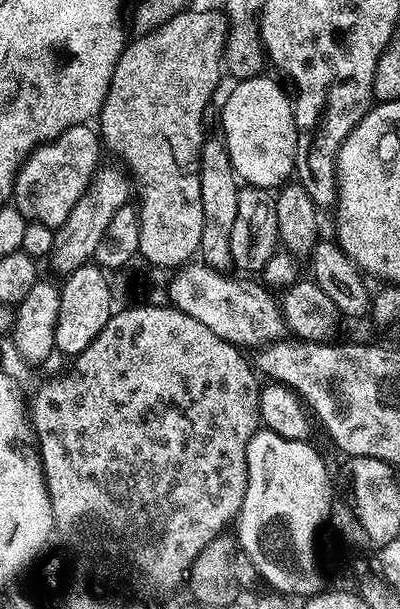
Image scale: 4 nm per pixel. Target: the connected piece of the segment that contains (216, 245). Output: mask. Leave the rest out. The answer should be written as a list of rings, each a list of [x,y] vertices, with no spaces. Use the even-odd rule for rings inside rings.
[[[208,135],[204,138],[204,145],[200,148],[200,186],[202,187],[202,239],[200,240],[199,260],[216,270],[231,270],[233,264],[230,255],[230,231],[234,231],[234,218],[238,215],[238,195],[242,185],[231,165],[223,136]]]

